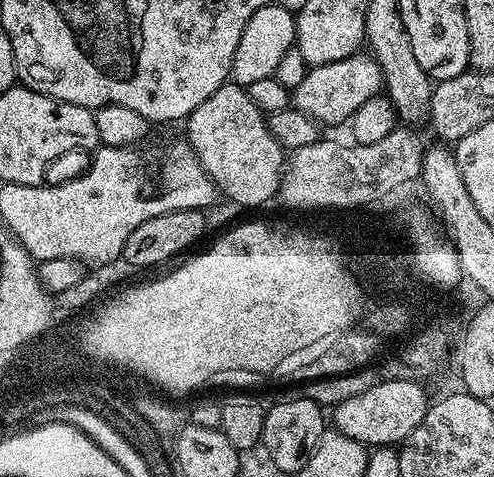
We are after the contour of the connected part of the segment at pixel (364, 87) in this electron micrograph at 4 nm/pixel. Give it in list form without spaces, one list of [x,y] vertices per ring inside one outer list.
[[[362,51],[348,59],[315,65],[305,71],[307,73],[299,79],[298,86],[293,86],[292,105],[322,127],[338,125],[341,121],[349,122],[360,106],[379,96],[384,89],[382,68],[373,56]]]

